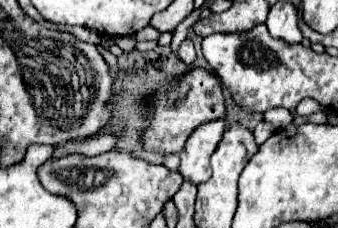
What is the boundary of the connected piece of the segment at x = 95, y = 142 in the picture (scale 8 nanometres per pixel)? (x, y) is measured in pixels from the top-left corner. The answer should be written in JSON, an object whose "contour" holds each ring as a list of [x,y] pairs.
{"contour":[[[109,134],[97,136],[97,138],[87,138],[87,140],[81,140],[81,142],[67,142],[63,146],[55,146],[51,160],[61,158],[61,156],[71,154],[71,152],[79,152],[79,154],[85,154],[85,156],[103,154],[103,152],[109,152],[113,148],[113,144],[115,144],[115,140]]]}

